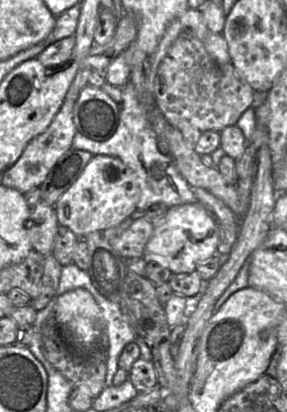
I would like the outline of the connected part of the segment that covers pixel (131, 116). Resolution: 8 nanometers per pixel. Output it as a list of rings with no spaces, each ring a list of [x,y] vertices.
[[[129,81],[122,87],[118,125],[113,135],[105,141],[92,140],[76,132],[72,148],[90,152],[92,155],[107,155],[121,159],[138,177],[140,199],[137,214],[150,206],[162,203],[167,207],[198,203],[192,188],[178,172],[170,155],[162,154],[157,147],[158,137],[152,128],[146,111],[140,103],[133,84]]]

